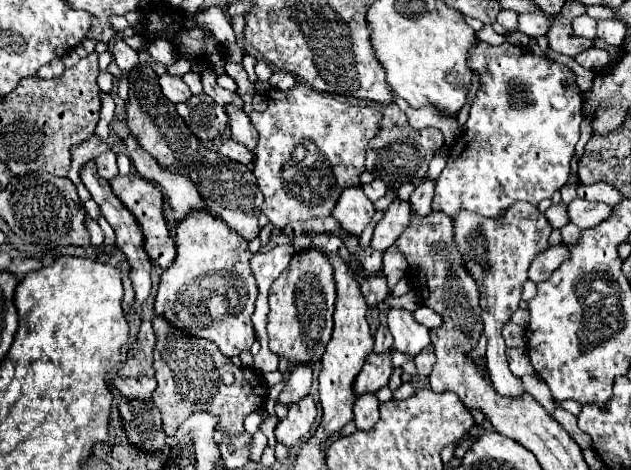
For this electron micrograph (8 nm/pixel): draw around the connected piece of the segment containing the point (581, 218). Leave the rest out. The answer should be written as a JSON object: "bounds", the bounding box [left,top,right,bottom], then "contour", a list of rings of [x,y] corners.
{"bounds":[567,198,612,228],"contour":[[[575,198],[567,206],[567,210],[569,210],[569,220],[579,228],[593,228],[612,214],[611,206],[607,206],[603,202],[581,200],[581,198]]]}

